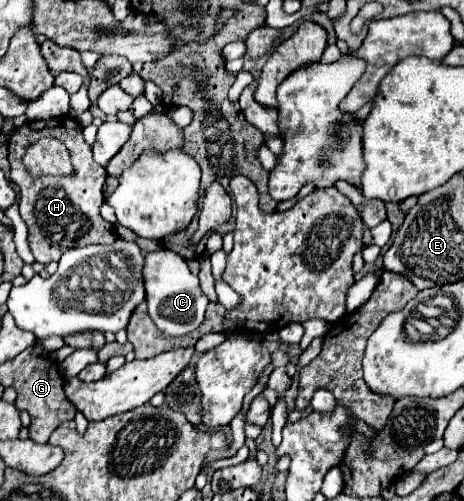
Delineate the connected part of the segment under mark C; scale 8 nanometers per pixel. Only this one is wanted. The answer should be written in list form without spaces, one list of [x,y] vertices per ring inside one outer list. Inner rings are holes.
[[[162,248],[144,254],[144,290],[146,290],[148,316],[164,334],[184,336],[196,330],[204,320],[208,298],[200,290],[198,278],[188,270],[188,264],[176,252]]]

